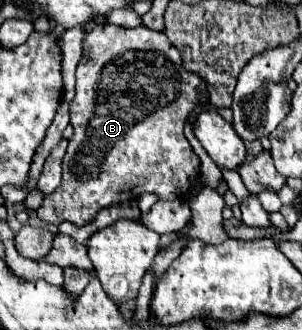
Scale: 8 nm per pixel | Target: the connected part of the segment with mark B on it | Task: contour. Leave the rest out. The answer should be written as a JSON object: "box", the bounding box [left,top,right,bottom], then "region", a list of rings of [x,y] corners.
{"box":[36,23,208,227],"region":[[[110,23],[94,25],[82,41],[82,59],[76,69],[76,95],[70,103],[74,135],[66,151],[62,185],[44,197],[36,211],[38,217],[52,225],[70,221],[84,227],[96,219],[100,209],[136,199],[136,191],[140,191],[140,195],[154,193],[168,201],[190,195],[192,181],[200,175],[200,159],[184,135],[184,123],[202,101],[208,101],[204,79],[184,69],[180,51],[168,43],[164,33],[148,27],[126,29]]]}

